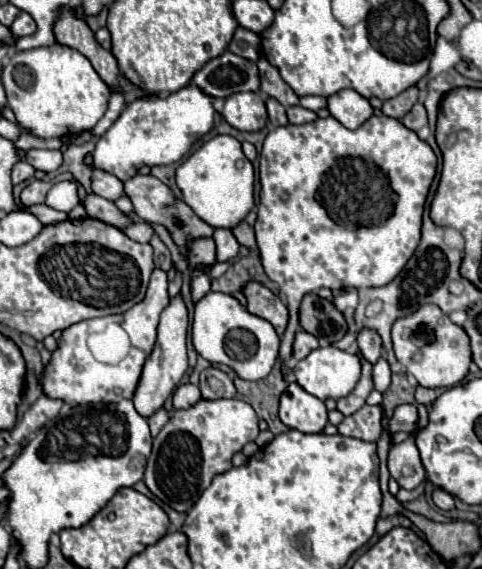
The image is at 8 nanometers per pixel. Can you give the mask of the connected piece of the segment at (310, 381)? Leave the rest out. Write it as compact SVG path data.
M318 347L314 349L308 357L304 357L302 361L298 361L298 365L294 367L294 377L296 377L296 383L308 391L310 395L318 397L318 399L328 399L328 397L334 397L334 399L340 399L344 395L348 395L358 379L360 379L360 359L358 355L352 355L348 351L340 351L336 347Z

